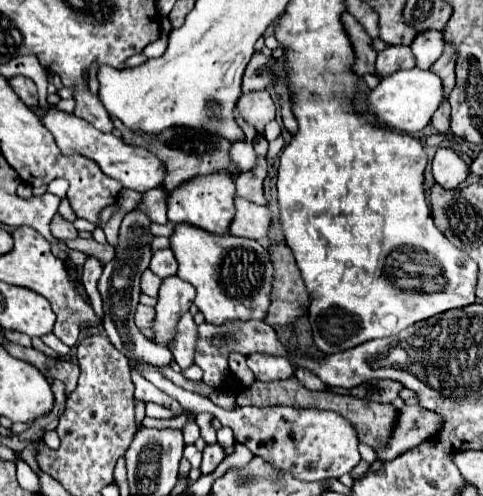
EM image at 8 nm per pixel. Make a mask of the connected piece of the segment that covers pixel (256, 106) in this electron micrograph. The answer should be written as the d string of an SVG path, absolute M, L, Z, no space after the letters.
M265 90L241 94L241 98L237 102L237 108L243 114L243 118L257 128L257 132L263 132L265 124L271 122L277 114L277 106L271 100L269 92L265 92Z

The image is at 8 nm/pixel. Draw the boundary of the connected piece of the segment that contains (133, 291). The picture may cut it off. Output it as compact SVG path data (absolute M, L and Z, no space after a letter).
M133 210L123 218L121 230L119 230L119 240L115 244L115 258L113 262L107 262L103 268L103 274L99 278L99 292L103 296L103 326L107 332L107 338L111 344L121 350L129 360L139 360L151 366L169 366L171 362L171 352L165 346L159 346L151 340L147 340L141 330L135 326L135 308L139 304L139 278L147 270L149 260L151 260L151 242L153 234L149 230L151 220L143 210Z

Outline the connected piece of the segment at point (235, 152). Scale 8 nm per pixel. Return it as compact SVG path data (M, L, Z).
M237 142L233 144L231 148L231 160L241 168L241 170L251 170L257 162L257 154L253 150L253 144L247 144L247 142Z

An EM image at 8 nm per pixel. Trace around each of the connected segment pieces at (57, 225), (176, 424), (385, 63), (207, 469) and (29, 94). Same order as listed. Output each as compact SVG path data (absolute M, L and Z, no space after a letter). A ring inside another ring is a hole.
M55 214L53 222L51 222L51 230L53 230L53 236L61 238L61 240L73 240L73 238L77 238L75 226L71 222L63 220L59 214Z
M184 412L181 416L170 419L155 419L155 418L145 417L142 421L142 425L144 427L149 427L149 428L158 428L158 429L173 428L182 430L185 424L191 419L193 419L193 416L191 414Z
M391 46L377 56L377 74L379 78L389 76L403 68L415 68L415 56L409 46Z
M219 444L205 446L205 450L203 450L203 462L201 462L201 472L203 474L211 474L221 464L223 458L225 458L225 452L223 452L223 448Z
M15 76L9 80L11 88L17 92L17 96L29 106L29 108L35 108L37 106L37 86L31 78L25 78L25 76Z

